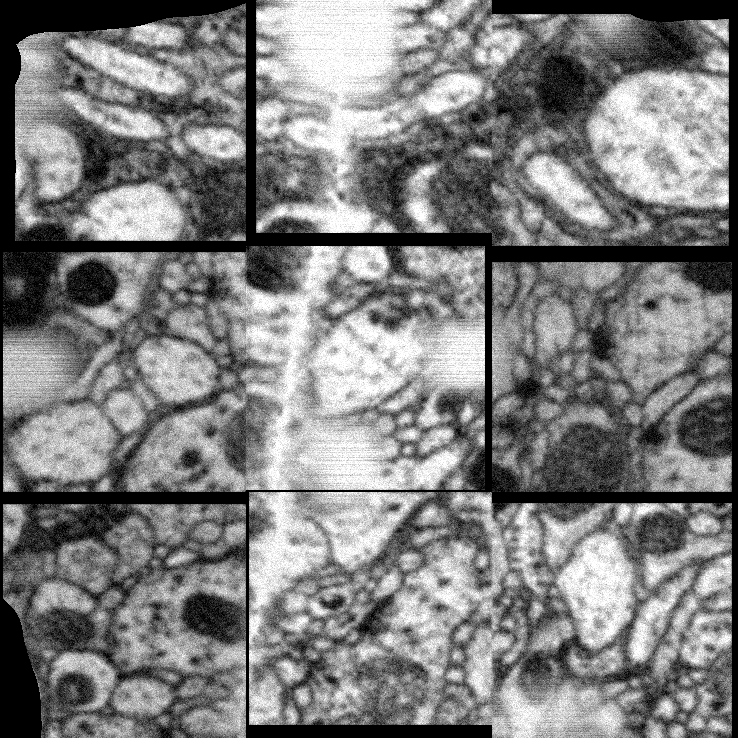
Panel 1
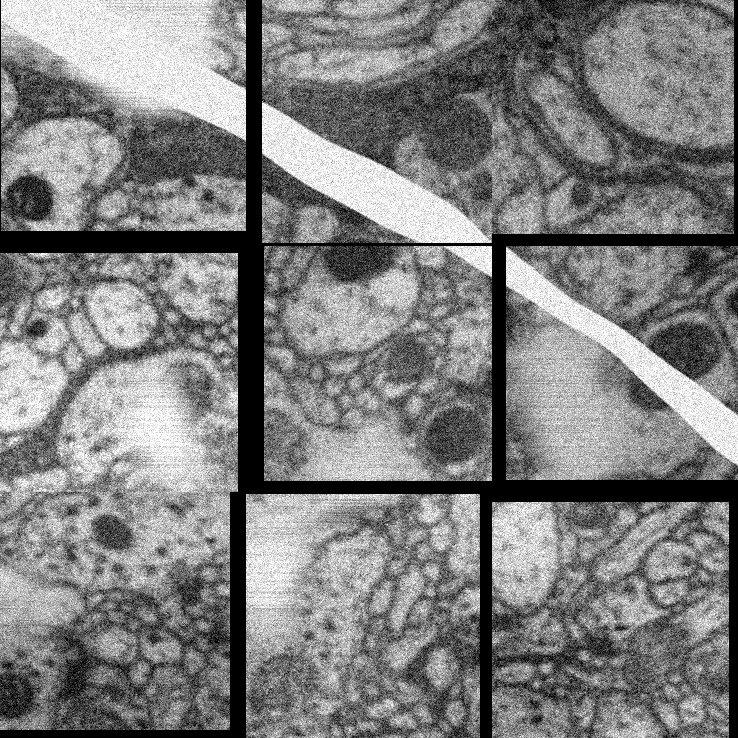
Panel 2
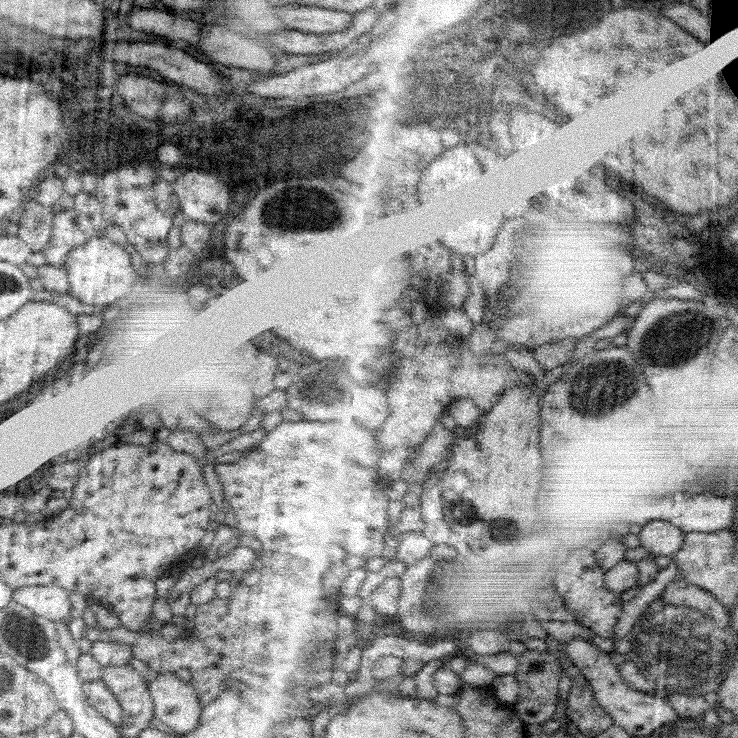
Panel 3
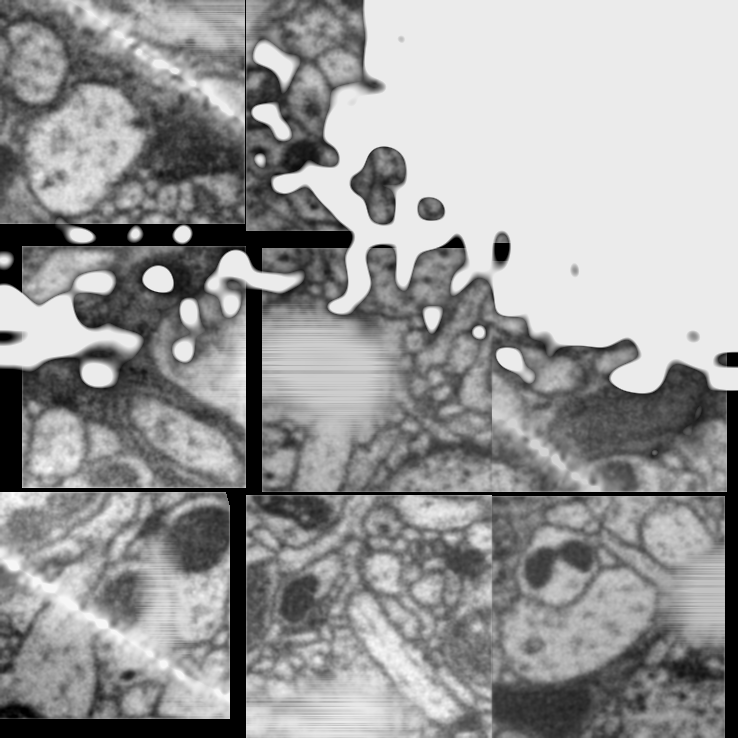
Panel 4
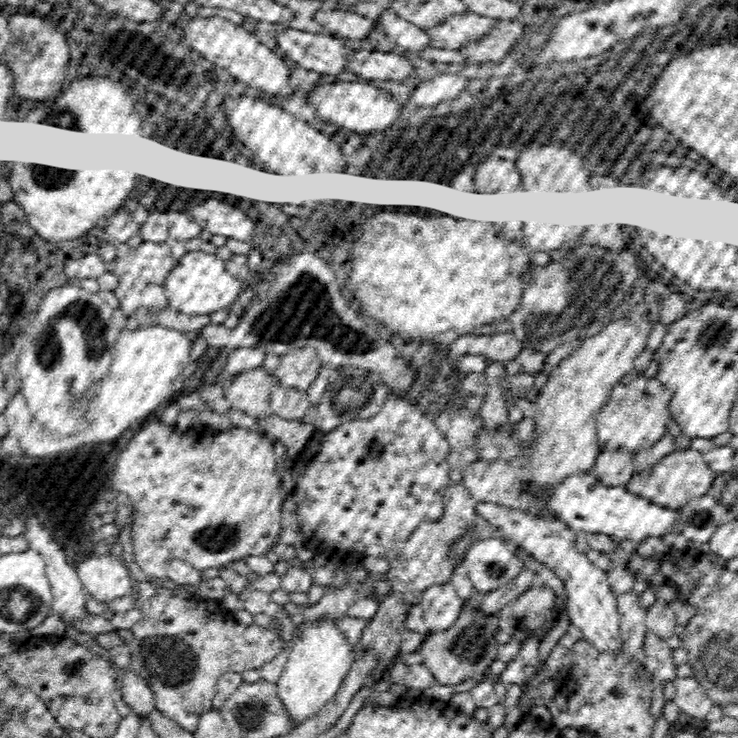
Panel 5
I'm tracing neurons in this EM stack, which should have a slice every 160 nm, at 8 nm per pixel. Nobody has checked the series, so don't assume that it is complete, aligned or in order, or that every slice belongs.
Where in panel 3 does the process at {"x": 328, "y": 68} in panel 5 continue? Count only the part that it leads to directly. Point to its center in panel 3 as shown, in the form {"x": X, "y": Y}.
{"x": 162, "y": 23}

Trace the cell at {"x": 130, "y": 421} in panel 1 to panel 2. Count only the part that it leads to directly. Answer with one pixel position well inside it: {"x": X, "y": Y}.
{"x": 48, "y": 332}

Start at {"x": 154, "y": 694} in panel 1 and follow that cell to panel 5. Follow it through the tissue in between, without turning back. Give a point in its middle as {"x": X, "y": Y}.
{"x": 105, "y": 578}

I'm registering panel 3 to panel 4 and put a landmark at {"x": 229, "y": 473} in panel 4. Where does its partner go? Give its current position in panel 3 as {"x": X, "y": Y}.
{"x": 666, "y": 258}

